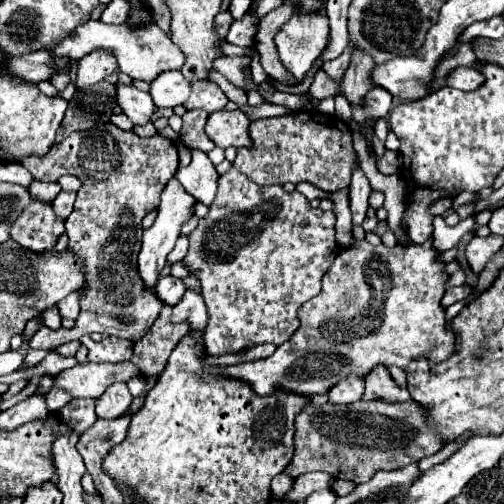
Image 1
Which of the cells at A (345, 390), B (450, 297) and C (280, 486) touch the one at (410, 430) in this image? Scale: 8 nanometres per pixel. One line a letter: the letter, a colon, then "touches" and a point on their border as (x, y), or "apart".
A: touches (345, 404)
B: apart
C: touches (289, 476)

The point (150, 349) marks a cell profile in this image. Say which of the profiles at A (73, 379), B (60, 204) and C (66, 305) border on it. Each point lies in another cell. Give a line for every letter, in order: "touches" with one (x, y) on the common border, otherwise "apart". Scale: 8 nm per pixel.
A: touches (136, 367)
B: apart
C: apart

